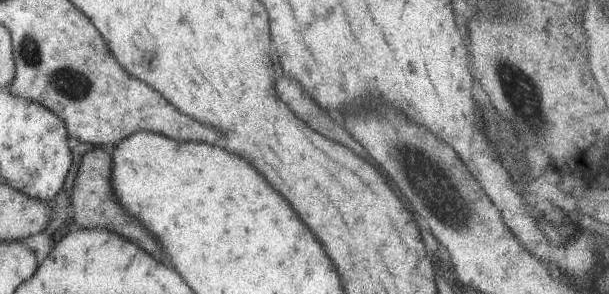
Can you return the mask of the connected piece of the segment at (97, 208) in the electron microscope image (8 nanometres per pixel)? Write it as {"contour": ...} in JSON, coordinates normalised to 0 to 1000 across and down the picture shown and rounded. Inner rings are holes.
{"contour":[[[156,500],[135,531],[120,619],[117,707],[110,707],[120,714],[120,741],[117,745],[122,745],[122,752],[112,759],[128,765],[136,782],[148,782],[149,776],[171,782],[171,772],[174,772],[174,779],[181,779],[181,789],[194,793],[194,799],[213,813],[223,833],[227,833],[227,813],[230,813],[230,847],[250,861],[256,881],[266,881],[268,850],[256,813],[233,765],[227,765],[223,741],[210,731],[200,711],[192,670],[186,663],[182,646],[184,565],[184,537],[169,500]]]}

